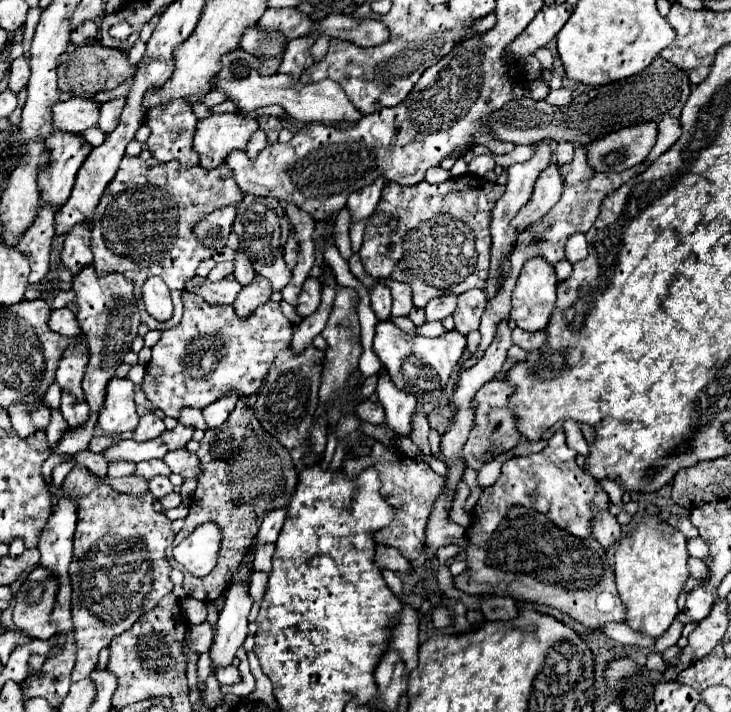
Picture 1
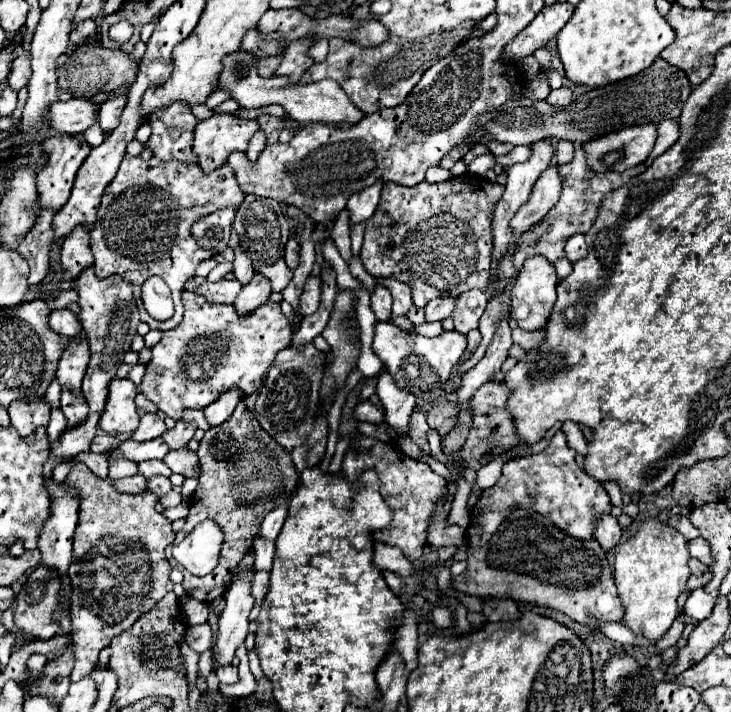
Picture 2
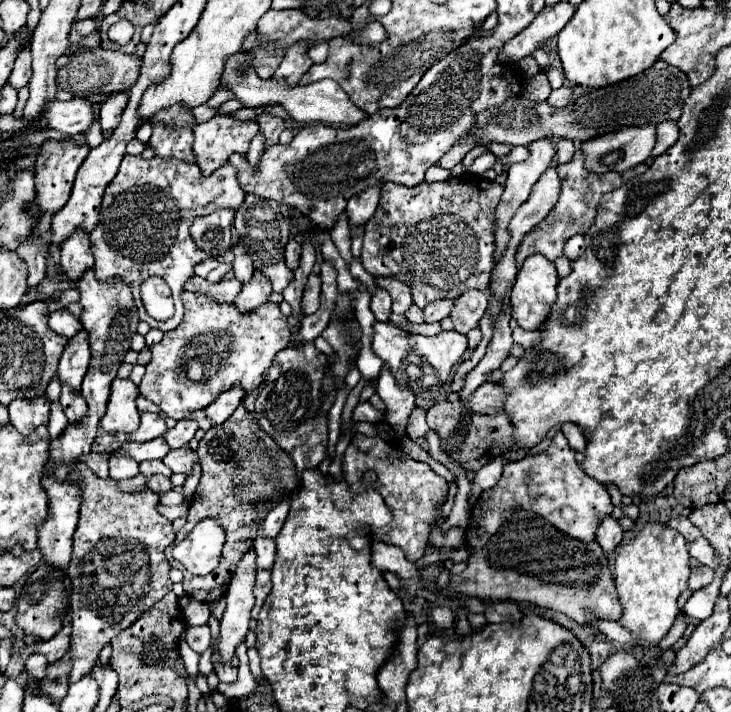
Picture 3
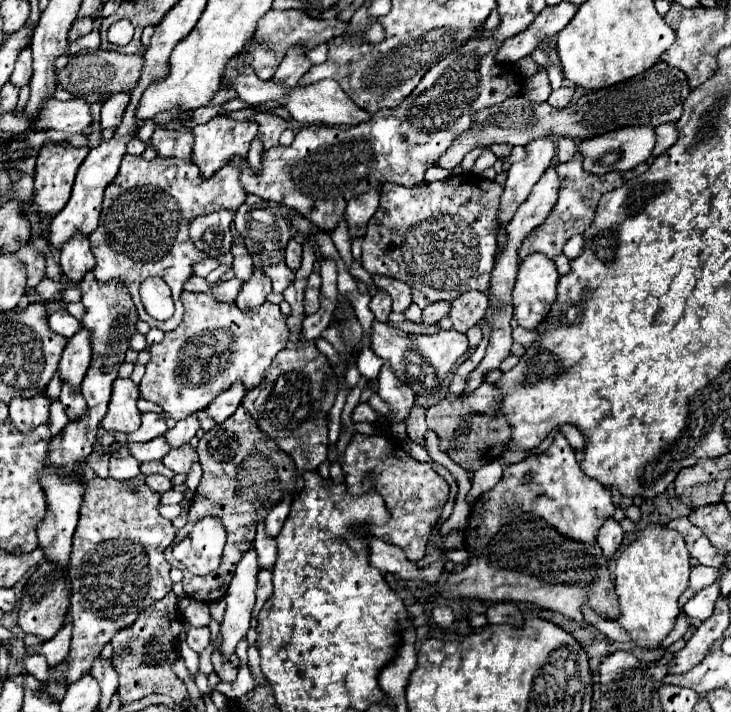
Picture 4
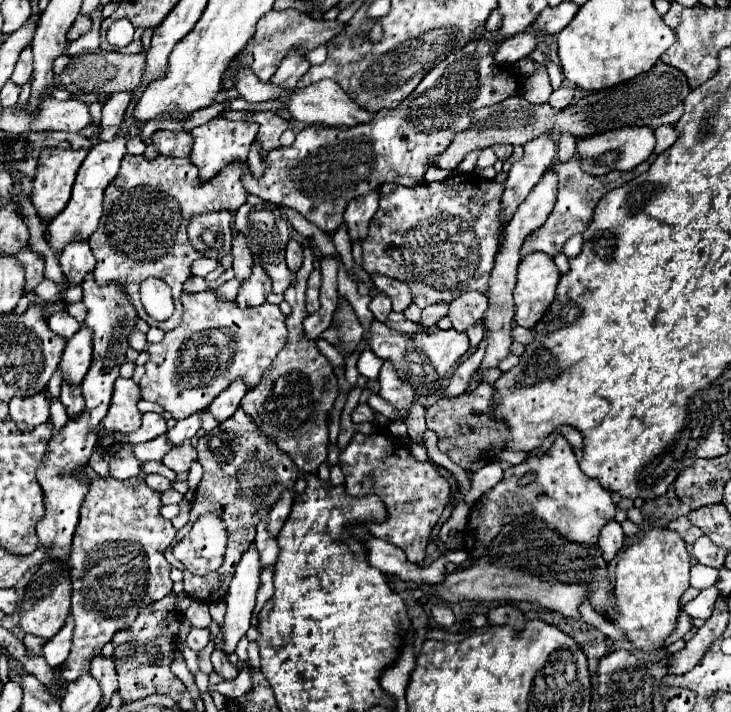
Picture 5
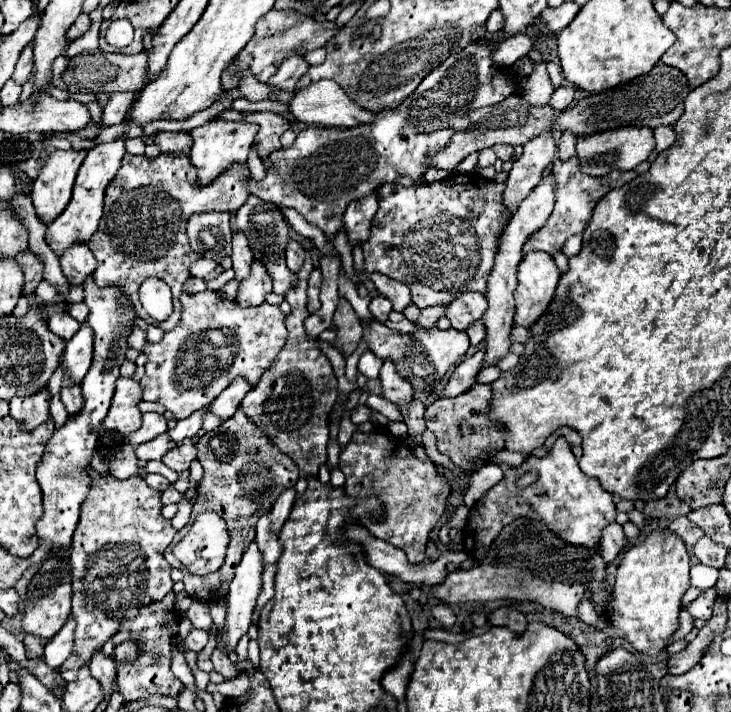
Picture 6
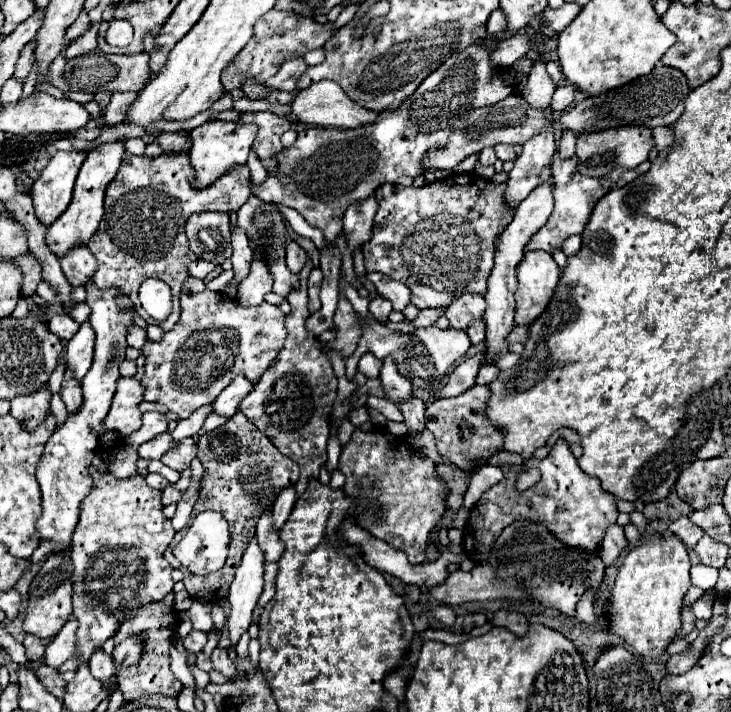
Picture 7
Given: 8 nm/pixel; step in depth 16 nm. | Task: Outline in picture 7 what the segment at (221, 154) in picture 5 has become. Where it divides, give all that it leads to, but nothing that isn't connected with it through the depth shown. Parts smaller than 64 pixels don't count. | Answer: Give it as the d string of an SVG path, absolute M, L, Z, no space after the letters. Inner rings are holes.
M212 120L206 122L190 132L192 136L192 150L190 150L190 164L196 168L196 180L194 186L204 188L210 186L212 180L228 172L236 164L246 164L250 146L256 136L256 124L240 124L240 122L224 122L224 120Z

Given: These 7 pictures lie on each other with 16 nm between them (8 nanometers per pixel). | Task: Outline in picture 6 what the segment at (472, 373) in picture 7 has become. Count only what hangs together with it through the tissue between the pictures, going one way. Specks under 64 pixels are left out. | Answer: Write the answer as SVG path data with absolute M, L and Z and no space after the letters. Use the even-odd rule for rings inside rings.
M484 339L482 344L480 344L480 350L478 350L476 354L472 354L470 360L464 360L464 362L460 362L460 364L456 366L456 370L454 370L454 374L450 376L450 382L448 382L448 386L444 388L442 396L458 396L458 394L462 394L462 392L468 390L468 384L472 384L472 376L478 372L480 364L482 364L482 360L484 360L486 344L486 339Z

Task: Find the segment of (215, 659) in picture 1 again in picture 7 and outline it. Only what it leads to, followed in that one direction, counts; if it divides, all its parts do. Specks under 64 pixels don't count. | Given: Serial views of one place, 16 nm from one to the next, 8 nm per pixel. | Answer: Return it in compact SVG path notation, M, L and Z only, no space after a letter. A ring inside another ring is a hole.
M254 538L242 556L234 582L230 584L230 594L228 594L230 612L226 618L228 650L234 650L240 636L250 628L252 612L256 608L258 596L264 586L262 574L264 574L264 556Z

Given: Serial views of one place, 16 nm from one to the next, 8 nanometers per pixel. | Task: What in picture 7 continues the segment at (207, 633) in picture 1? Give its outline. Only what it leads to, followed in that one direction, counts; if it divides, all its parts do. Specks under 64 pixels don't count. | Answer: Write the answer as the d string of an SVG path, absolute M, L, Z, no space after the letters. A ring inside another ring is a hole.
M192 630L186 638L184 638L184 648L188 650L188 652L194 652L194 654L198 654L204 646L206 646L206 642L208 642L208 634L206 632L200 632L200 630Z

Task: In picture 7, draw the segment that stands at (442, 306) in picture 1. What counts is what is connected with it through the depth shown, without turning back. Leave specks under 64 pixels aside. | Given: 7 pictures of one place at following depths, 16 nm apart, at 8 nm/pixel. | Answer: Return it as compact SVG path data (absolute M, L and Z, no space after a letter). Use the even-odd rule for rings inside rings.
M426 308L420 312L420 316L412 322L416 328L428 328L428 326L434 326L436 318L442 316L446 312L446 308Z

